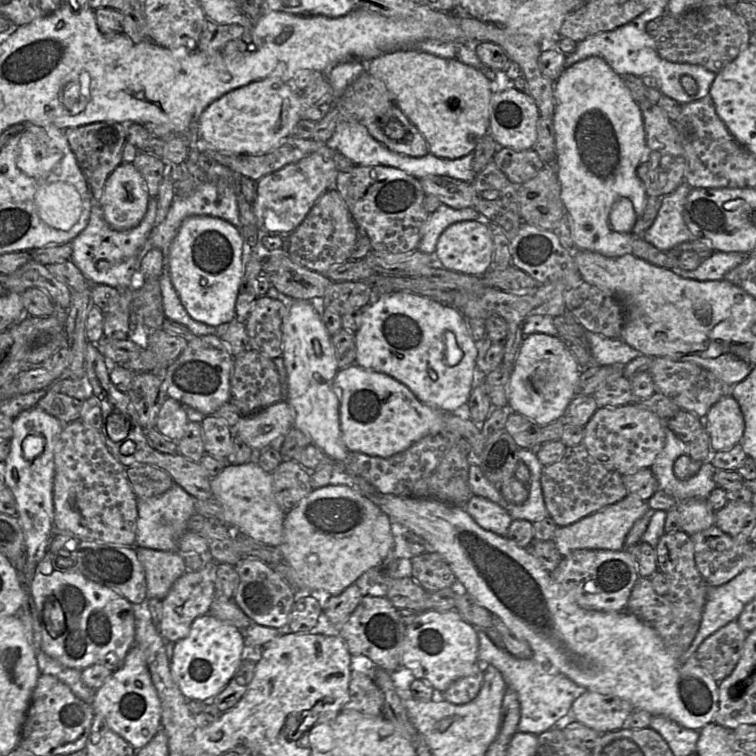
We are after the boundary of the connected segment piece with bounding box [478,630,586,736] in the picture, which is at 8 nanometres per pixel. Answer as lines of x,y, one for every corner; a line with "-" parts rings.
478,630
478,641
478,659
481,667
492,665
497,668
507,686
517,693
520,703
518,732
539,736
553,727
558,727
571,713
573,702
586,691
561,673
541,654
533,654
529,659
518,659
505,649
495,646
484,630

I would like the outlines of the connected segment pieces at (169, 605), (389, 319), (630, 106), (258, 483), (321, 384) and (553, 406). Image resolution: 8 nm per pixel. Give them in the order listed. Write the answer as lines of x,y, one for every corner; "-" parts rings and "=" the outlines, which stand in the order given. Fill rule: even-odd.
218,562
206,563
201,570
187,571
172,585
162,600
161,620
158,631
165,641
177,642
188,636
195,618
208,614
215,598
215,577
=
412,292
384,294
362,311
355,342
356,365
401,382
429,407
453,413
467,405
480,344
472,339
468,320
454,307
=
597,56
586,58
567,67
562,72
560,77
554,82
554,97
555,111
553,115
553,127
555,136
556,159
553,167
556,171
556,175
561,186
561,199
565,206
565,211
570,214
573,220
573,241
575,249
597,252
610,258
617,258
632,253
632,244
636,239
639,238
639,236
631,232
620,233
615,231
609,223
609,214
613,204
621,198
627,198
631,201
638,218
642,216
645,209
646,197
648,196
645,191
645,185
637,175
637,168
639,167
641,160
646,152
646,136
640,106
633,99
628,88
623,83
621,76
619,76
604,59
=
258,463
227,464
222,472
211,478
213,498
223,509
226,521
255,541
278,547
283,543
283,522
286,513
275,501
271,473
264,471
=
288,300
282,324
282,358
288,378
287,402
294,411
294,426
301,430
313,445
337,464
347,458
340,429
340,397
334,386
339,371
332,336
311,301
=
534,333
524,337
520,353
511,371
508,386
508,404
539,426
564,420
567,408
576,396
581,374
574,355
559,337

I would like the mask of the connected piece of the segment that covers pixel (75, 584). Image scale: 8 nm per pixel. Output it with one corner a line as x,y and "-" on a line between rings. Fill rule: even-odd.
47,550
37,565
32,580
32,596
41,629
41,650
65,667
83,670
94,664
103,664
113,672
123,663
130,649
135,645
135,618
133,604
117,591
93,582
79,572
64,572
58,568
54,559
56,555
-
54,596
59,601
65,616
66,628
63,634
52,637
45,625
43,609
46,599

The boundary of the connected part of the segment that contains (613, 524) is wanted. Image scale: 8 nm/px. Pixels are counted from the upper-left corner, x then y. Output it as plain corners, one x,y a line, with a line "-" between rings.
628,494
619,502
604,507
573,524
558,527
555,531
553,541
563,557
579,549
620,551
626,549
625,539
634,523
649,510
650,507
647,501
642,500
637,495

